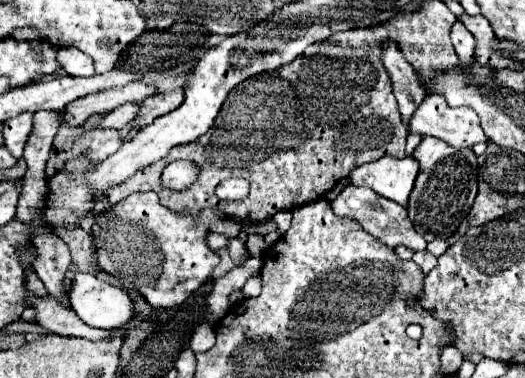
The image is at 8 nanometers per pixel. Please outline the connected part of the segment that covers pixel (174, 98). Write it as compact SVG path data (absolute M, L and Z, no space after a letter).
M182 90L170 94L154 94L140 104L140 112L136 114L136 124L138 126L152 124L154 118L176 110L180 104L182 104Z

